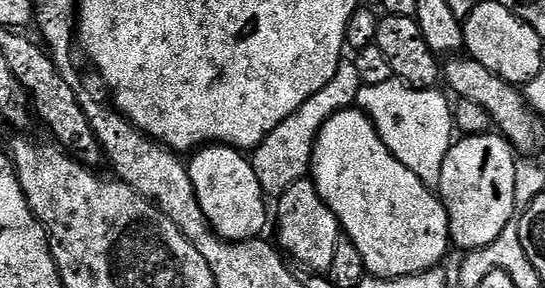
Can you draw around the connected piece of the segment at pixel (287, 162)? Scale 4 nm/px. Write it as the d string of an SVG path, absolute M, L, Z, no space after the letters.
M344 61L336 69L336 77L320 89L320 93L312 93L292 117L284 117L258 147L253 148L249 156L252 169L256 169L256 181L260 181L260 189L267 197L281 197L296 181L307 178L311 174L314 162L314 144L318 142L320 129L337 111L344 111L355 106L358 90L362 88L360 73L356 73L353 61Z

